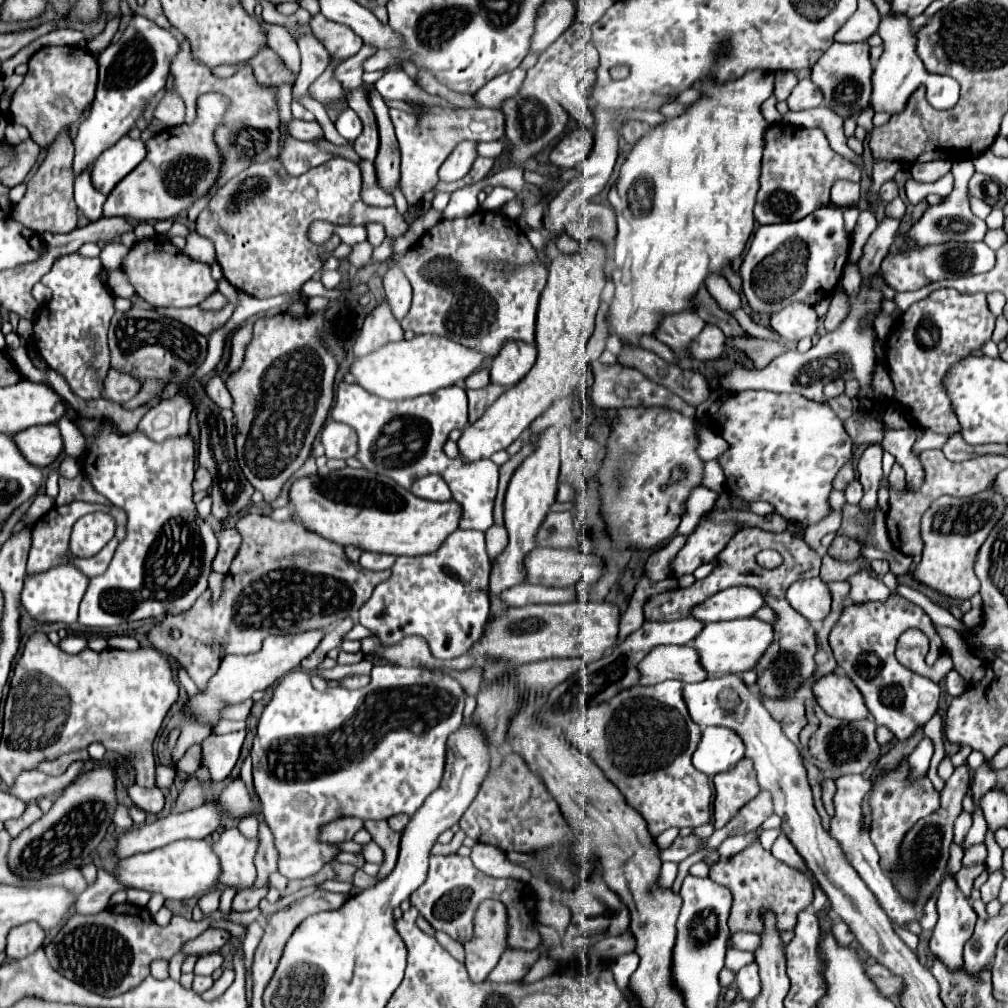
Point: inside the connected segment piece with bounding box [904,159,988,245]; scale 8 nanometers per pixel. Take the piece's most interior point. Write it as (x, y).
(952, 221)

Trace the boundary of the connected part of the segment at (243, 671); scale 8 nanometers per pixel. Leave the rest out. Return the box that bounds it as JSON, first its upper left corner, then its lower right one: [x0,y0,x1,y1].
[188,629,326,727]

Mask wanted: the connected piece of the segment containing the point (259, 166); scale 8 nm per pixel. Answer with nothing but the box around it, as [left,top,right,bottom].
[196,157,408,299]

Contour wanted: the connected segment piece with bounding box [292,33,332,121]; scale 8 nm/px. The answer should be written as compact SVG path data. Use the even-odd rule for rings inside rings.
M310 33L298 37L298 47L302 53L302 67L292 89L292 115L294 119L314 121L314 115L300 103L300 97L312 97L308 91L310 85L328 69L328 63L332 59L324 49L324 45Z

